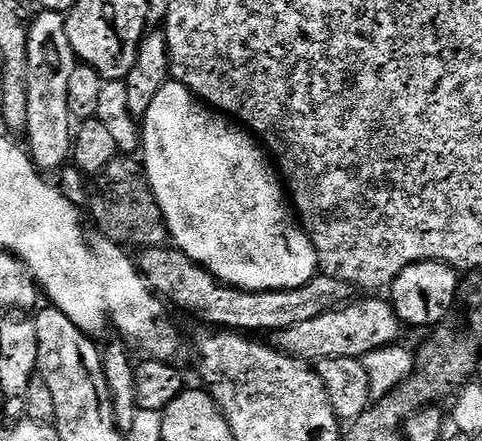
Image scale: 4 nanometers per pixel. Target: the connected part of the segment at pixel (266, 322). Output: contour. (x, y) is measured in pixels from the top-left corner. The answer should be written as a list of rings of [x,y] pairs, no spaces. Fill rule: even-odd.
[[[170,246],[144,248],[140,256],[140,271],[157,293],[168,300],[170,298],[180,309],[202,316],[210,324],[208,326],[243,334],[273,334],[288,330],[288,326],[297,326],[299,322],[308,322],[320,314],[342,307],[352,296],[351,284],[325,274],[313,276],[304,286],[249,292],[223,284],[209,270],[201,268],[195,260]]]

